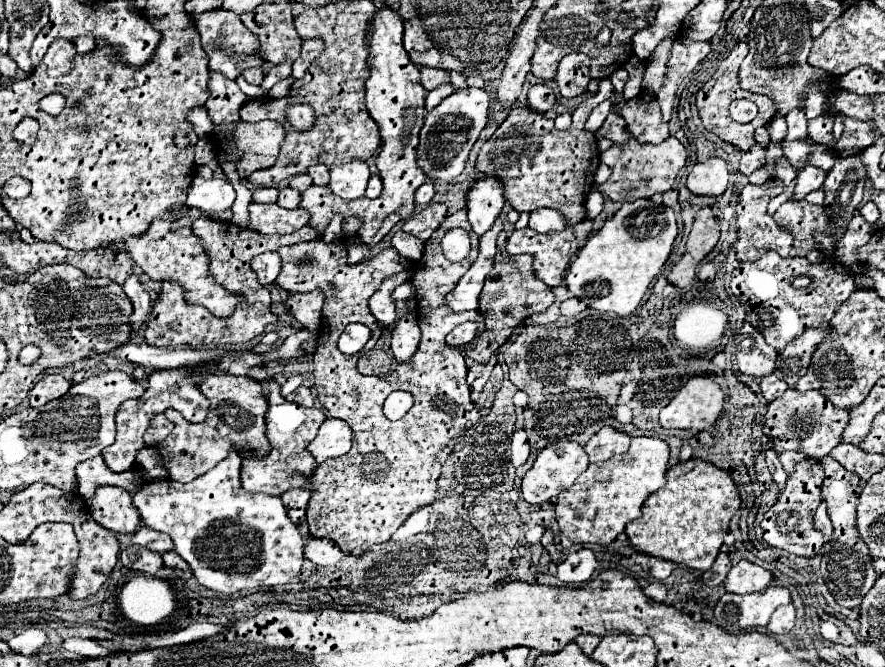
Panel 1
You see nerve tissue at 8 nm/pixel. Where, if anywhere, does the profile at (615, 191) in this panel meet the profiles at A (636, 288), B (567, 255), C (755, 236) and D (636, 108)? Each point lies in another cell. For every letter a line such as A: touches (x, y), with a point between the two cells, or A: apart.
A: touches (637, 198)
B: apart
C: apart
D: touches (649, 143)

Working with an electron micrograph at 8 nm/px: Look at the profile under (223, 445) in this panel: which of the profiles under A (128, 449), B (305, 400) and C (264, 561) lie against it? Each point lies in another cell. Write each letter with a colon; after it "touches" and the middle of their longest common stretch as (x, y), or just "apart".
A: touches (204, 395)
B: apart
C: touches (209, 469)

